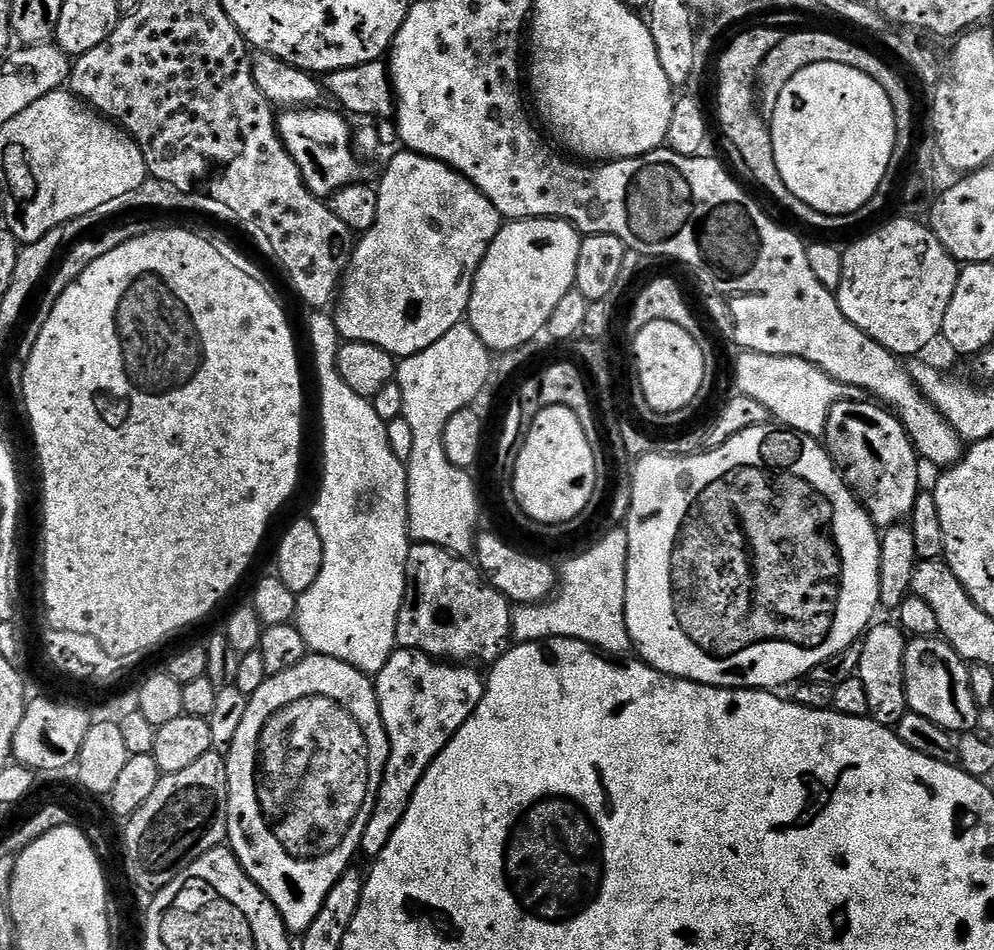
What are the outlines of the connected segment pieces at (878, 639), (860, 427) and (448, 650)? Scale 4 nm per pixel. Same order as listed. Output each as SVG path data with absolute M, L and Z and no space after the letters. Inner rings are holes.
M873 623L859 641L862 658L858 675L862 686L866 686L868 716L878 721L883 728L892 728L909 711L904 685L904 655L908 640L899 623L891 623Z
M859 398L839 400L826 418L822 443L828 451L833 466L844 483L848 485L853 496L860 501L877 529L883 530L907 521L912 514L916 496L922 492L922 486L920 486L922 464L916 455L912 440L908 437L908 432L900 425L900 419L879 403L868 403L872 404L863 404Z
M413 543L408 549L406 578L408 585L396 626L399 647L425 652L444 662L475 662L485 666L495 664L504 655L510 644L513 605L502 593L488 585L475 563L456 557L452 552L446 552L433 544Z

